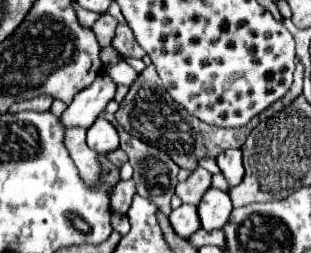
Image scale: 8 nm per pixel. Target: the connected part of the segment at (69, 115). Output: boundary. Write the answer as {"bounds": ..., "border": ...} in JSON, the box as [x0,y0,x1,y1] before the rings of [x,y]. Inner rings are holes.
{"bounds":[61,72,117,128],"border":[[[101,72],[101,76],[97,76],[97,80],[89,88],[83,88],[73,98],[73,102],[61,116],[63,124],[67,128],[71,126],[89,128],[95,122],[95,118],[105,110],[105,106],[113,100],[116,89],[117,85],[111,76],[107,72]]]}

